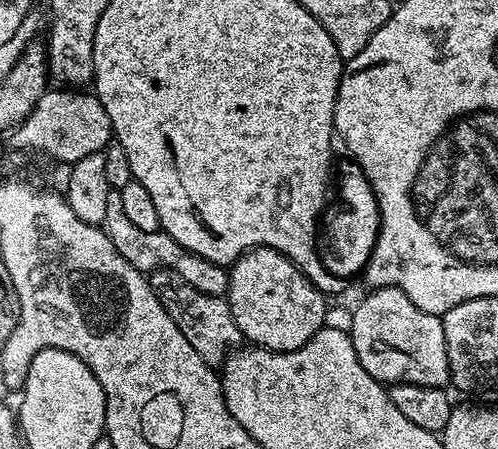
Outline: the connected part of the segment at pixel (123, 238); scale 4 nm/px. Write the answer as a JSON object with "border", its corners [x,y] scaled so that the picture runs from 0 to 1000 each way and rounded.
{"border":[[[219,425],[213,441],[213,486],[205,506],[221,530],[229,557],[237,557],[237,566],[245,566],[245,575],[253,575],[253,584],[261,584],[261,592],[269,592],[279,606],[303,610],[315,601],[335,601],[382,628],[382,637],[406,646],[406,655],[450,659],[456,653],[460,608],[456,595],[422,584],[404,570],[392,570],[382,557],[357,548],[357,539],[349,539],[349,530],[341,530],[325,512],[319,517],[277,512],[277,503],[267,503],[261,486],[253,486],[253,474],[245,468],[239,425]]]}

